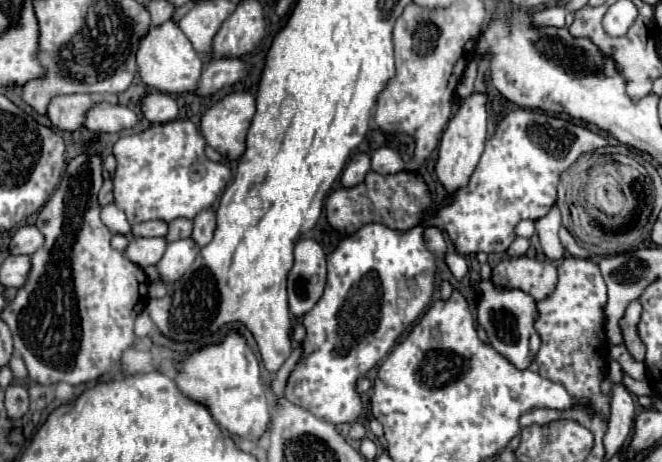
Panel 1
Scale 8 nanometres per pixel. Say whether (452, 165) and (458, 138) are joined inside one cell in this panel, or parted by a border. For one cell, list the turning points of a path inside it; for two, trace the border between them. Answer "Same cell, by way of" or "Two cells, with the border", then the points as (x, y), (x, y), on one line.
Same cell, by way of (453, 152)

